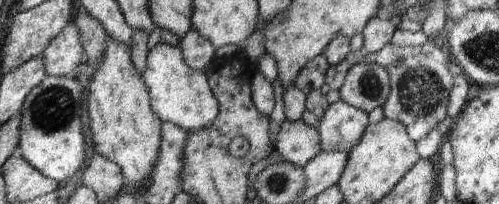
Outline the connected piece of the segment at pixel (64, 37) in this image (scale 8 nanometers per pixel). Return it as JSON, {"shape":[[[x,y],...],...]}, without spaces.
{"shape":[[[70,21],[44,48],[40,59],[48,76],[65,76],[78,67],[82,51],[78,28]]]}

